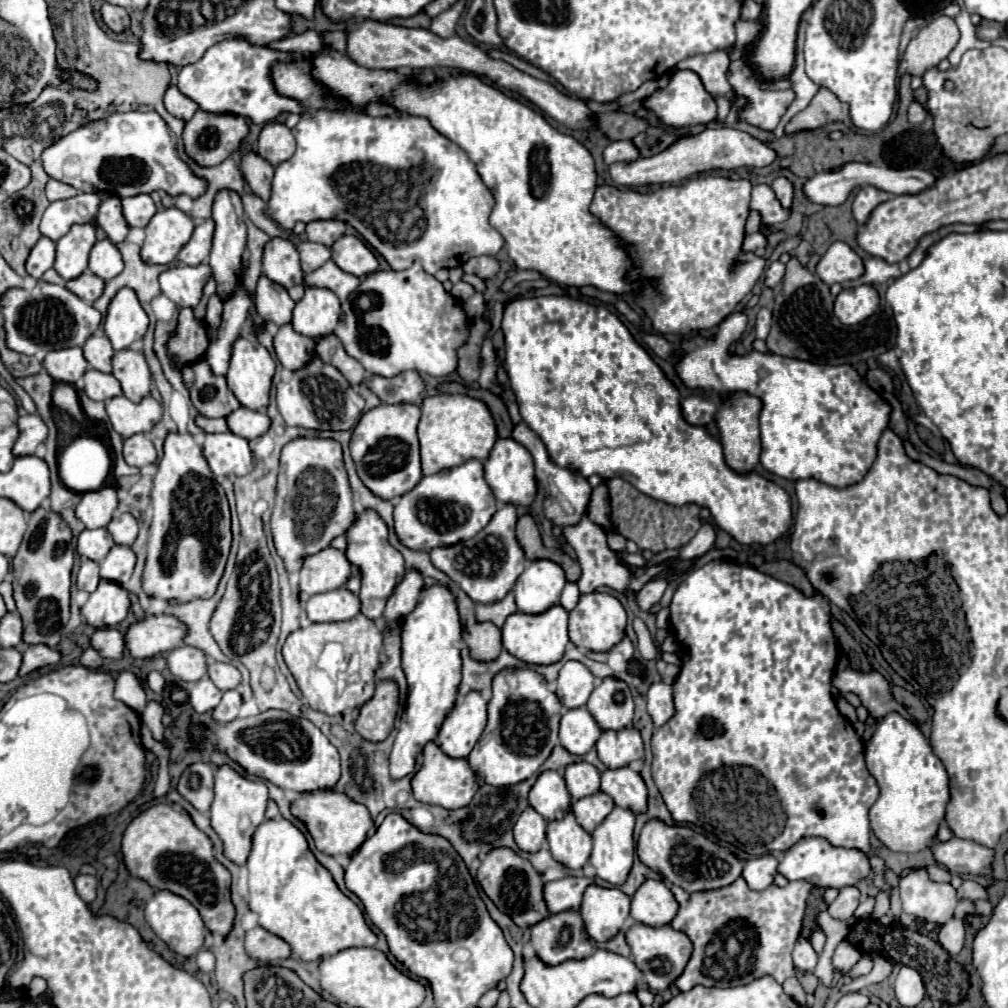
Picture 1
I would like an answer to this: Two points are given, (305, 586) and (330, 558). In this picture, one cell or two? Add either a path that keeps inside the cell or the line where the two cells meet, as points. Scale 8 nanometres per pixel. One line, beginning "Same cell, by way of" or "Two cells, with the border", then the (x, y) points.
Same cell, by way of (307, 588)

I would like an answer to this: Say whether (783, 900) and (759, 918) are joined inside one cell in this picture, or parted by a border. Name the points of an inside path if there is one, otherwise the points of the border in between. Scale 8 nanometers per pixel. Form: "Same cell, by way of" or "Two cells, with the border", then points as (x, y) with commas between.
Same cell, by way of (777, 915)

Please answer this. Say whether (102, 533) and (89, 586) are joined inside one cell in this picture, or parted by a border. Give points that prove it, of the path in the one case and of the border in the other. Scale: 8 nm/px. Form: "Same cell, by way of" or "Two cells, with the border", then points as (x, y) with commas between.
Two cells, with the border (79, 558), (86, 557), (87, 559), (99, 563)

